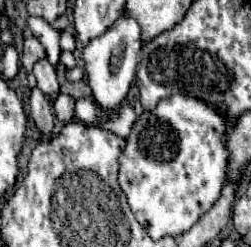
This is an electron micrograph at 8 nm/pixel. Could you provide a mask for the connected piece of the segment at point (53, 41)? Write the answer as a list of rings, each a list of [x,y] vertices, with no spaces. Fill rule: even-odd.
[[[33,16],[27,18],[27,28],[41,40],[41,44],[45,46],[49,62],[53,64],[53,68],[57,68],[59,54],[61,54],[61,50],[59,50],[59,32],[53,30],[43,18],[33,18]]]

